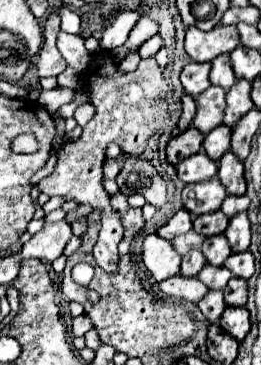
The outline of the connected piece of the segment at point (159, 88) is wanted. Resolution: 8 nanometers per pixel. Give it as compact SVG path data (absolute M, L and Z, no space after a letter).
M97 55L93 57L91 65L85 73L84 86L89 93L89 103L95 107L95 117L83 127L83 135L71 143L65 143L57 151L57 165L55 171L39 181L39 191L51 195L61 195L67 201L77 203L89 203L93 209L101 209L101 231L99 239L93 247L93 255L97 265L107 273L117 273L119 269L119 251L117 245L123 237L123 225L119 221L119 213L111 209L109 205L109 193L101 185L101 167L103 167L103 155L105 147L115 141L121 145L121 149L129 155L139 157L145 147L147 139L165 123L169 117L169 109L165 103L165 95L169 93L169 85L163 79L163 69L157 65L157 61L143 59L139 67L133 73L119 73L117 65L111 61L109 55Z

